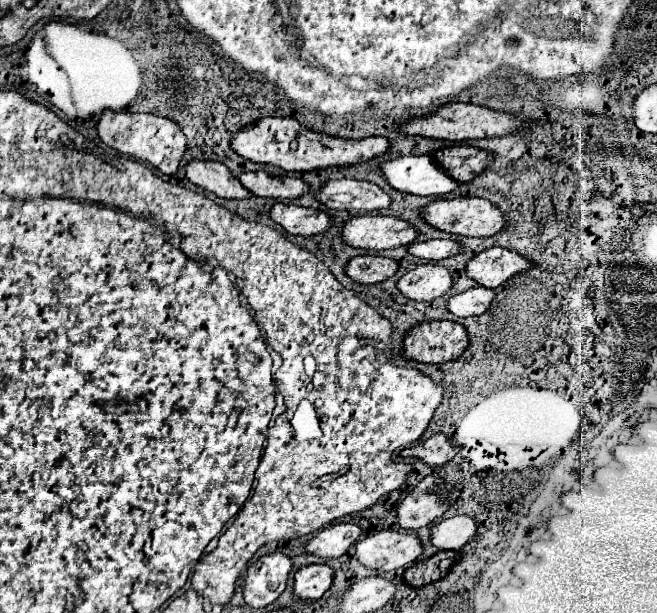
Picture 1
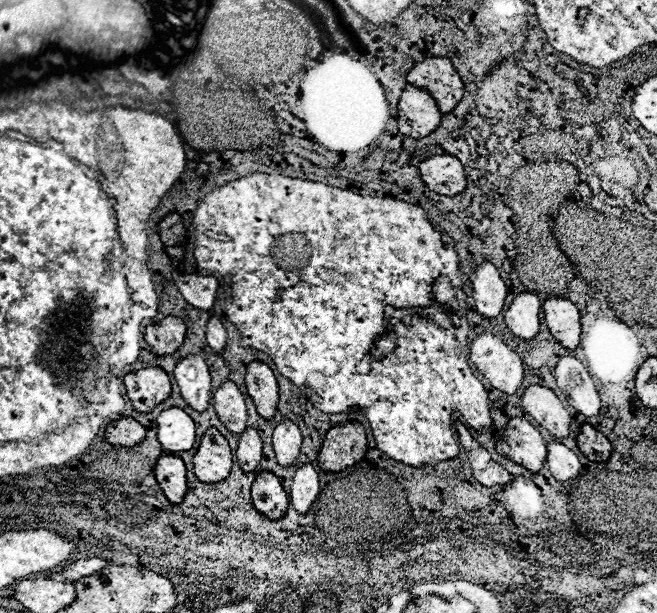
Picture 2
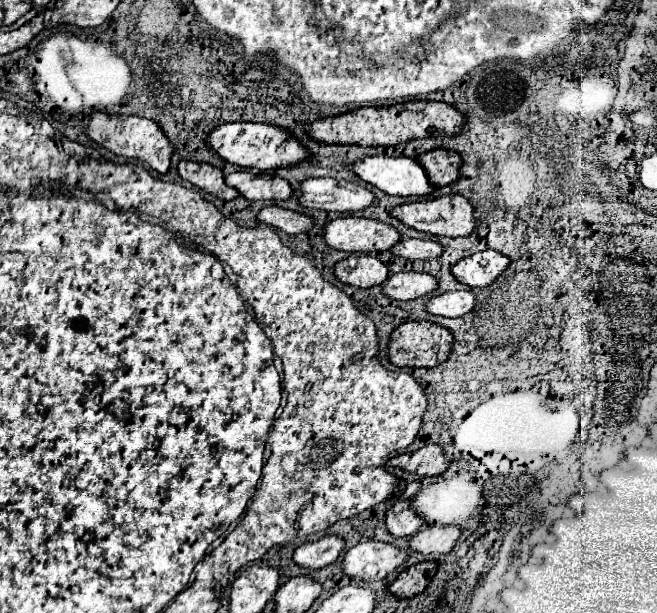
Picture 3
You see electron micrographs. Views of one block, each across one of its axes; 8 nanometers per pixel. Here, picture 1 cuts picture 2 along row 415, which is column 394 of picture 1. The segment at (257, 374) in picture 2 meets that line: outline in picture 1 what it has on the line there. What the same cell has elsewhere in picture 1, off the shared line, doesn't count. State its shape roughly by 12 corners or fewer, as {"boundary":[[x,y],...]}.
{"boundary":[[356,256],[346,274],[360,284],[378,284],[398,270],[382,256]]}

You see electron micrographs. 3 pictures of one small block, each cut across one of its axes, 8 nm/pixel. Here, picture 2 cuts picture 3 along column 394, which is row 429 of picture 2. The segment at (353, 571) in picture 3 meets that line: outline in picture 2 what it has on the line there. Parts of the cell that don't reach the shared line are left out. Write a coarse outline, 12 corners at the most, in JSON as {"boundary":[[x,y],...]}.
{"boundary":[[532,384],[522,408],[550,434],[570,432],[570,412],[558,396]]}

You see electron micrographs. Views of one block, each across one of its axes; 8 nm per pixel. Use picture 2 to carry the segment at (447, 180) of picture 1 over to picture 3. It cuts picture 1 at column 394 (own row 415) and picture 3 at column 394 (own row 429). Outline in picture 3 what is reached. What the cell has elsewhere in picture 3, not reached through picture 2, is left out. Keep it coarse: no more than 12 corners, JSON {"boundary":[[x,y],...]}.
{"boundary":[[372,156],[350,166],[392,196],[436,190],[408,156]]}

